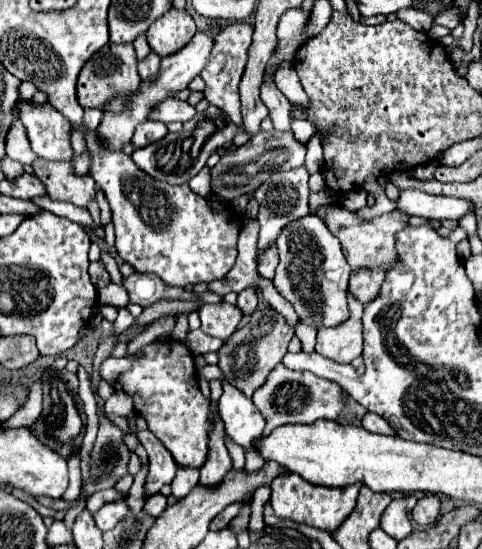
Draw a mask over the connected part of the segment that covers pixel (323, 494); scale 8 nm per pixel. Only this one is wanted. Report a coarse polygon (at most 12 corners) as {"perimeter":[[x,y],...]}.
{"perimeter":[[295,473],[271,483],[271,507],[333,533],[353,511],[361,483],[319,487]]}

